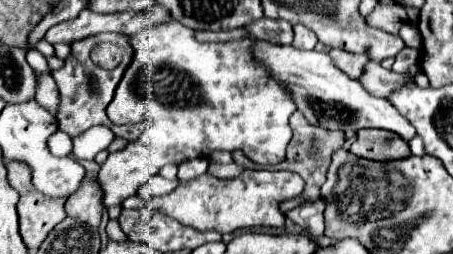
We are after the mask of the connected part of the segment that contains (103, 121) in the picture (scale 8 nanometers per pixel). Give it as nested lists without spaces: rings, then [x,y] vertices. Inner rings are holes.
[[[96,34],[92,38],[84,38],[80,42],[74,42],[72,44],[72,56],[66,60],[64,68],[62,70],[56,70],[52,72],[56,84],[58,84],[58,90],[60,90],[60,110],[56,114],[56,122],[58,122],[58,128],[62,132],[66,132],[70,138],[76,138],[80,136],[82,132],[86,132],[88,128],[92,126],[106,126],[114,132],[116,138],[124,138],[128,142],[134,142],[142,130],[144,130],[144,124],[138,124],[138,126],[116,126],[108,120],[106,116],[106,106],[112,102],[112,96],[114,96],[114,90],[118,86],[127,66],[132,61],[133,48],[128,44],[128,38],[122,36],[122,34]],[[100,42],[110,42],[110,44],[118,44],[120,48],[123,48],[123,56],[120,64],[112,70],[105,70],[98,68],[92,60],[90,60],[90,52],[96,44]]]

